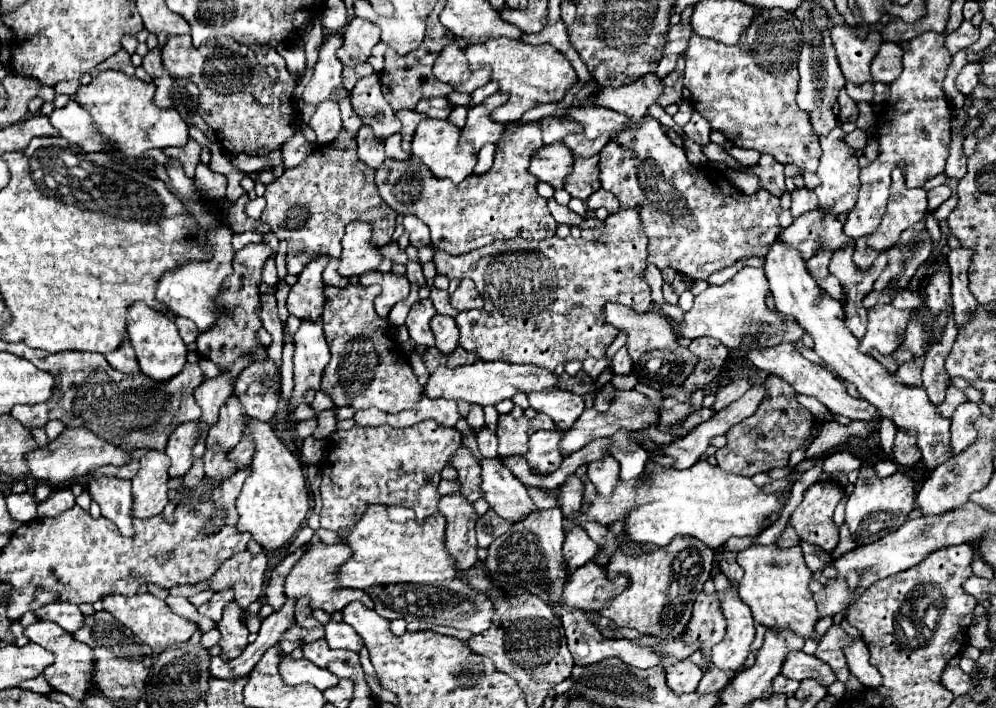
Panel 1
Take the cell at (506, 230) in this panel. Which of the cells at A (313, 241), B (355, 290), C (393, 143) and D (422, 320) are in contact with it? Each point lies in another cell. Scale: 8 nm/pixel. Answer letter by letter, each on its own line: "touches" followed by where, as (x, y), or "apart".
A: touches (380, 194)
B: apart
C: touches (399, 160)
D: apart

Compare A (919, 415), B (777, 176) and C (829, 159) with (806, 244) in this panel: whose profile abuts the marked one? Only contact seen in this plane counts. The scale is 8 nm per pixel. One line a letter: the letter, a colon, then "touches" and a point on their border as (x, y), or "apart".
A: touches (792, 247)
B: apart
C: touches (825, 213)

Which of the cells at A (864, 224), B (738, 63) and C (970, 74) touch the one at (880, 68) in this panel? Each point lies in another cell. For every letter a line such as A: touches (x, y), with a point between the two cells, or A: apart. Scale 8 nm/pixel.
A: touches (901, 68)
B: apart
C: apart

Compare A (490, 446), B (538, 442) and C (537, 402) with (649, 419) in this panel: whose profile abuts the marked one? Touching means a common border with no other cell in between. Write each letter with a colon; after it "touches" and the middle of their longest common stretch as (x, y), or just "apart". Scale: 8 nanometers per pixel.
A: apart
B: touches (559, 445)
C: touches (574, 421)

